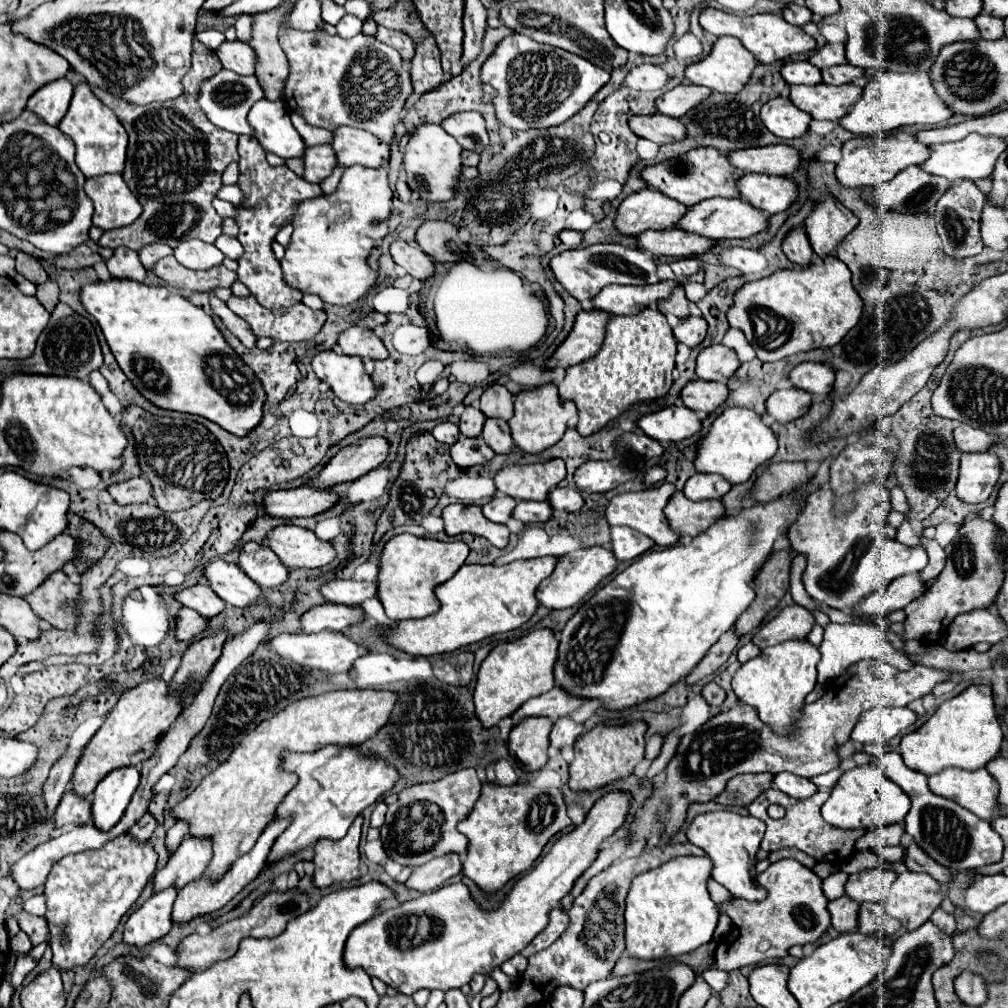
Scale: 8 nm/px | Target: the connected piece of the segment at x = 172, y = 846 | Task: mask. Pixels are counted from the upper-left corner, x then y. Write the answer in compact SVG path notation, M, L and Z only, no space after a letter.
M175 822L169 830L167 830L167 836L165 836L165 850L169 856L173 856L179 848L179 844L183 842L183 838L187 836L187 826L185 824L179 824Z

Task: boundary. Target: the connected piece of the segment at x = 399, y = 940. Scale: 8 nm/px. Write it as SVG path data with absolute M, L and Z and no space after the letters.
M607 792L595 802L585 822L561 836L535 870L515 884L499 910L483 912L471 900L465 884L447 884L393 910L375 914L349 934L343 964L363 968L369 976L383 980L405 996L421 988L447 992L469 984L473 974L489 974L491 968L519 954L547 926L549 910L571 892L575 880L593 864L597 846L625 824L629 806L629 794Z

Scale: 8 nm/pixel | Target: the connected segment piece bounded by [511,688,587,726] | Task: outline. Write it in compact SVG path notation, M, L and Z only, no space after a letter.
M553 688L541 696L535 696L531 700L527 700L513 716L513 726L519 724L523 718L529 716L545 716L549 720L557 720L561 716L567 716L569 712L577 710L579 706L583 706L587 700L571 700L571 696L563 696L563 692L559 692L559 688Z

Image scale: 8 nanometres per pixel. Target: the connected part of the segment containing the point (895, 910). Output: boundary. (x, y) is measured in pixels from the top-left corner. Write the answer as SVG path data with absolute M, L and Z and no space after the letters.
M903 872L889 888L883 908L899 918L907 930L917 930L931 918L941 902L943 890L935 878L929 874Z

